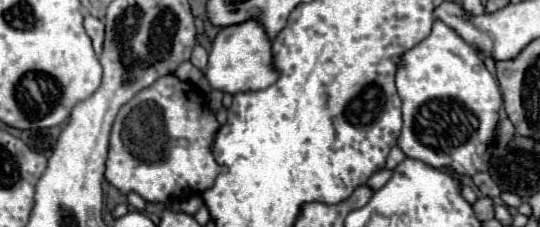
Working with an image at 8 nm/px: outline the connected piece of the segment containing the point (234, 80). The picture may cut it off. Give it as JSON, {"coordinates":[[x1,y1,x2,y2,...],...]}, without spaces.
{"coordinates":[[246,21,246,25,230,25,230,29,220,29,208,59,206,79,212,89,224,93,240,93,240,91,256,91,266,89,278,79,278,69,274,69,274,57,270,57,270,37,266,37,266,29,258,25,258,21]]}

